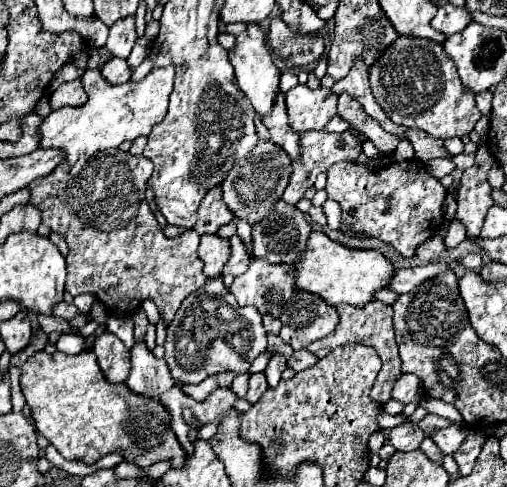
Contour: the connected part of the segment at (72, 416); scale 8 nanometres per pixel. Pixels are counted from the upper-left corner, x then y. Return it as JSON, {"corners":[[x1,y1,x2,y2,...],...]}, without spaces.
{"corners":[[45,351,33,353,21,367,21,389,27,405,31,407,37,431,49,439,49,443,53,443,55,449,69,461,83,461,85,465,93,465,107,453,121,453,125,461,131,461,141,469,147,469,153,463,165,459,171,461,173,469,185,467,183,447,167,425,167,413,163,405,151,397,139,397,131,393,127,385,109,383,99,369,93,351,83,351,79,355,65,355,59,351,55,355,47,355]]}

